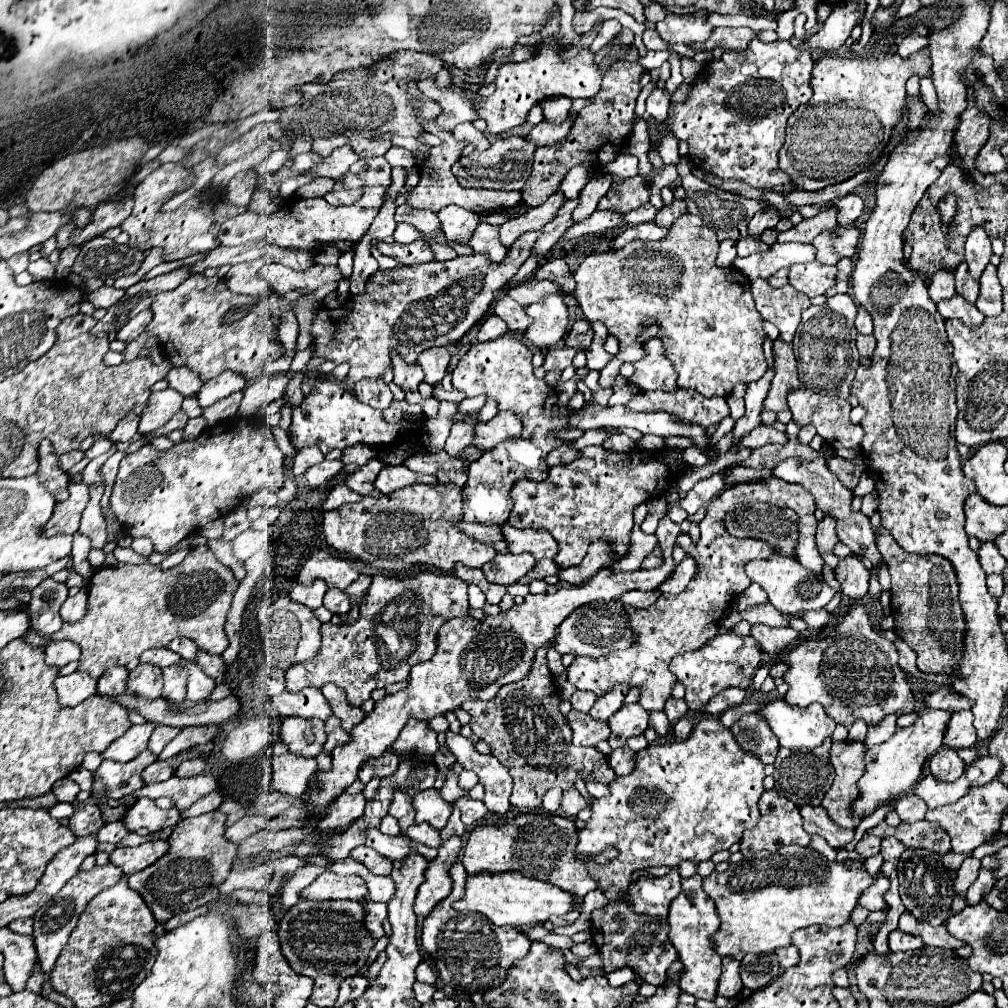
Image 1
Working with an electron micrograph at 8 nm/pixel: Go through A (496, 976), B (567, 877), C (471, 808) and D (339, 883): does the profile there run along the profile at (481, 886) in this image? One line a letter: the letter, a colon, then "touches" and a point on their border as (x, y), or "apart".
A: touches (477, 912)
B: touches (529, 877)
C: apart
D: apart

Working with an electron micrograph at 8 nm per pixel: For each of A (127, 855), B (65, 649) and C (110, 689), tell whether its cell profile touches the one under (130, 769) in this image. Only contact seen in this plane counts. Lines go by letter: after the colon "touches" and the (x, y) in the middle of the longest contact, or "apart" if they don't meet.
A: apart
B: apart
C: apart

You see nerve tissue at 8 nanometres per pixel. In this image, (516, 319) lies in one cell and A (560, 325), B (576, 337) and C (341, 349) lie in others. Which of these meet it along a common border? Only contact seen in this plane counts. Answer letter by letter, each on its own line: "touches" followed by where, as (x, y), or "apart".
A: touches (529, 317)
B: apart
C: touches (494, 302)

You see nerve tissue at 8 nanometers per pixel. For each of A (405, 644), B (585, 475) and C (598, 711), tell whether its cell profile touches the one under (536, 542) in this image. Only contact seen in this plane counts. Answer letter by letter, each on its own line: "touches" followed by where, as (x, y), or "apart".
A: apart
B: touches (538, 530)
C: apart

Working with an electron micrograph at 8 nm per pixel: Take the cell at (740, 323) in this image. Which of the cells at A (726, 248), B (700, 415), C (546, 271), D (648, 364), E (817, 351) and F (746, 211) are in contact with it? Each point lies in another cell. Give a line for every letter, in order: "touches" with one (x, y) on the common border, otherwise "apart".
A: touches (716, 258)
B: touches (700, 393)
C: touches (575, 284)
D: touches (668, 360)
E: apart
F: touches (705, 224)

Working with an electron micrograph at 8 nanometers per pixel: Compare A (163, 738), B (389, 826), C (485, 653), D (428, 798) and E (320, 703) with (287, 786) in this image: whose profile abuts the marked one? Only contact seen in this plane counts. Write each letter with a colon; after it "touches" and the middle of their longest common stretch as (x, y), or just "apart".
A: apart
B: apart
C: touches (309, 786)
D: apart
E: apart

